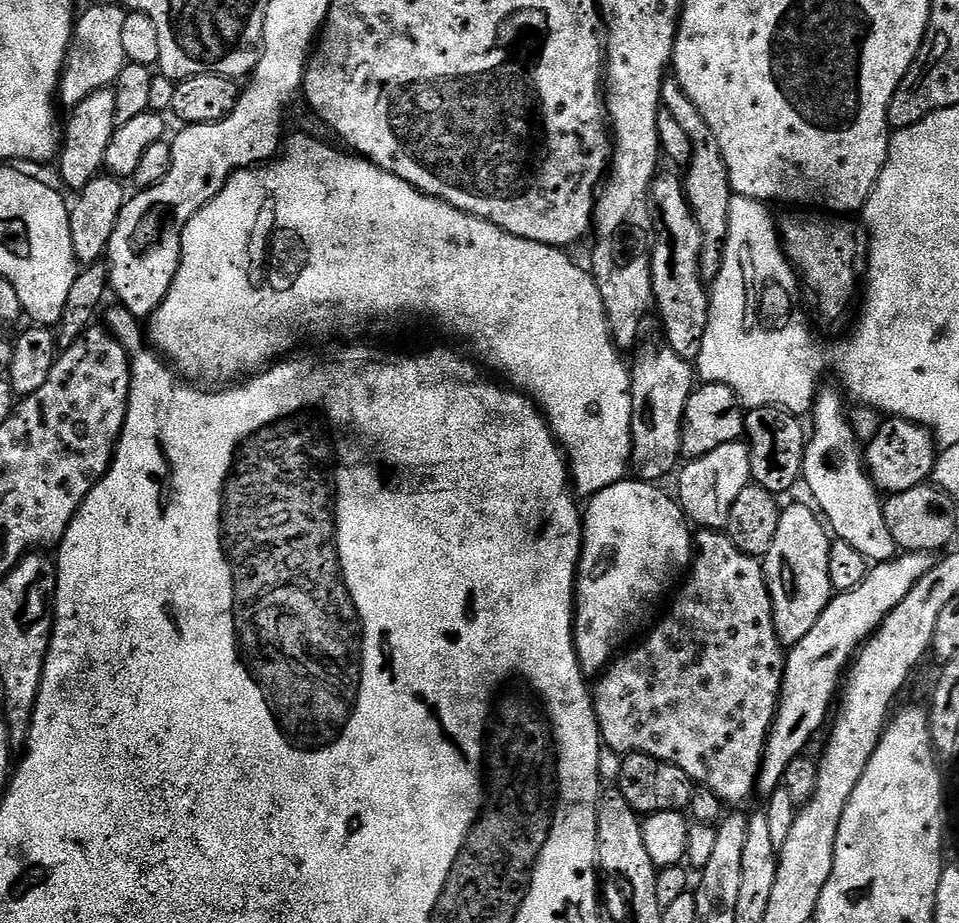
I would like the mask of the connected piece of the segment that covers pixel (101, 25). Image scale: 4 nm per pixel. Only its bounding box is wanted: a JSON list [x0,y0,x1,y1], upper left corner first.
[58,3,128,109]

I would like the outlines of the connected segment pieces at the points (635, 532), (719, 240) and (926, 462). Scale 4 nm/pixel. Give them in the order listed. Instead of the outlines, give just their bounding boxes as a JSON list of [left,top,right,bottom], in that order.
[[574,478,694,678],[660,78,734,282],[863,418,938,494]]

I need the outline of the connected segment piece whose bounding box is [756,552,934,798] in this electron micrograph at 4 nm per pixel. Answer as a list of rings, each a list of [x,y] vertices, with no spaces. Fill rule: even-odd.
[[[904,552],[893,560],[873,563],[864,581],[854,586],[854,590],[835,593],[826,610],[822,610],[822,618],[814,622],[810,634],[787,649],[784,677],[776,701],[776,716],[772,719],[772,729],[768,732],[764,757],[760,763],[760,776],[756,780],[761,797],[771,796],[781,787],[790,762],[805,755],[804,747],[819,734],[824,723],[829,723],[828,707],[831,704],[833,707],[846,669],[853,663],[858,649],[898,606],[898,602],[902,602],[902,598],[914,590],[914,586],[931,570],[933,563],[934,556],[930,552]]]

